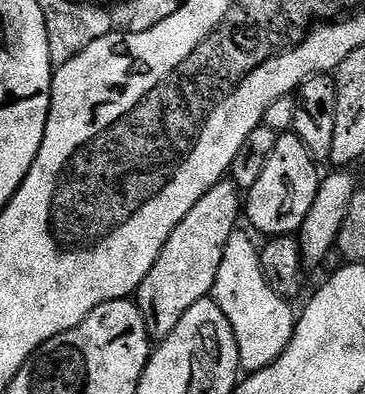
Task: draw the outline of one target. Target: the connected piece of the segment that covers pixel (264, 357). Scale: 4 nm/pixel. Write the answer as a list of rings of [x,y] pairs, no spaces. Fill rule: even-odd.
[[[234,230],[223,249],[223,261],[219,261],[219,273],[215,276],[211,298],[219,305],[235,333],[241,371],[252,373],[276,361],[287,349],[293,336],[295,311],[289,308],[290,300],[282,299],[271,285],[267,285],[258,244],[253,244],[254,236],[248,230],[241,230]]]

